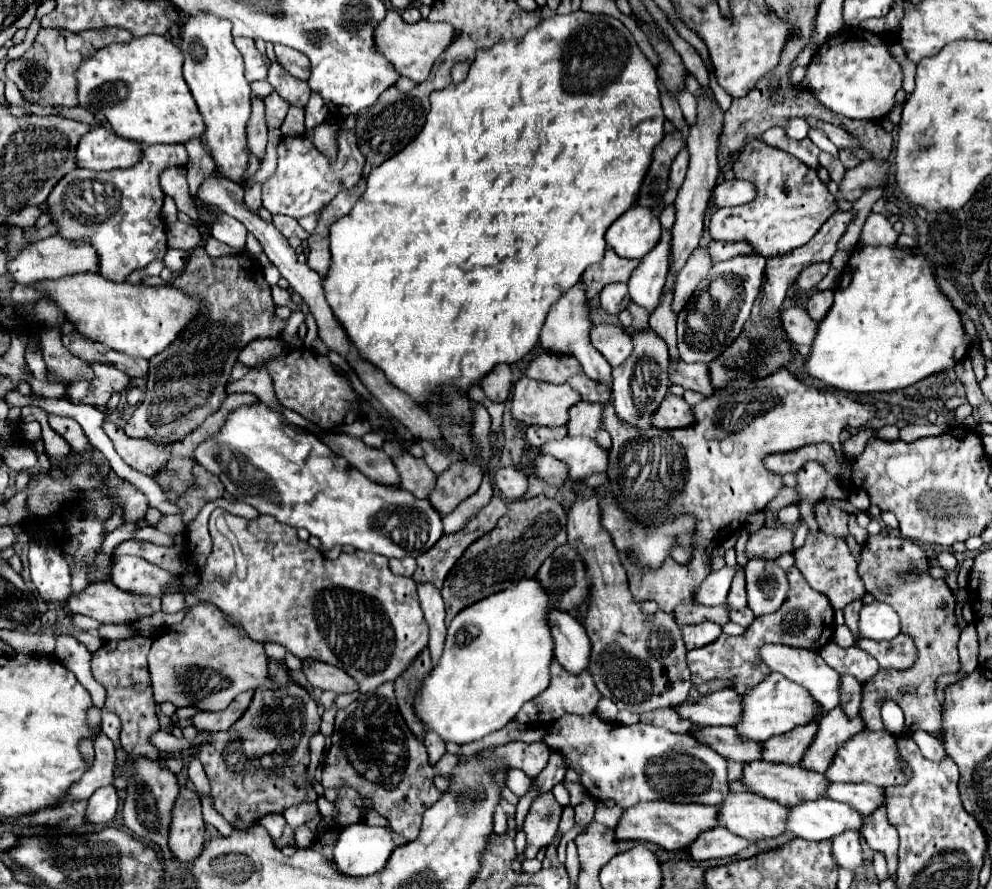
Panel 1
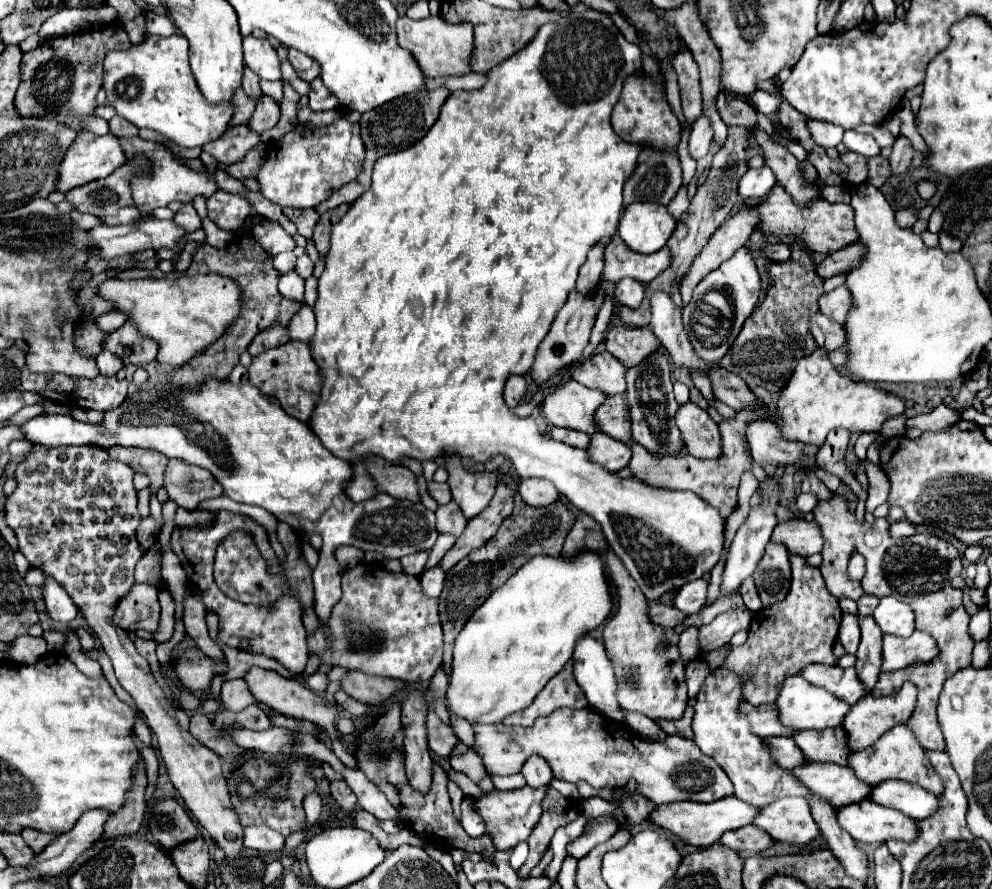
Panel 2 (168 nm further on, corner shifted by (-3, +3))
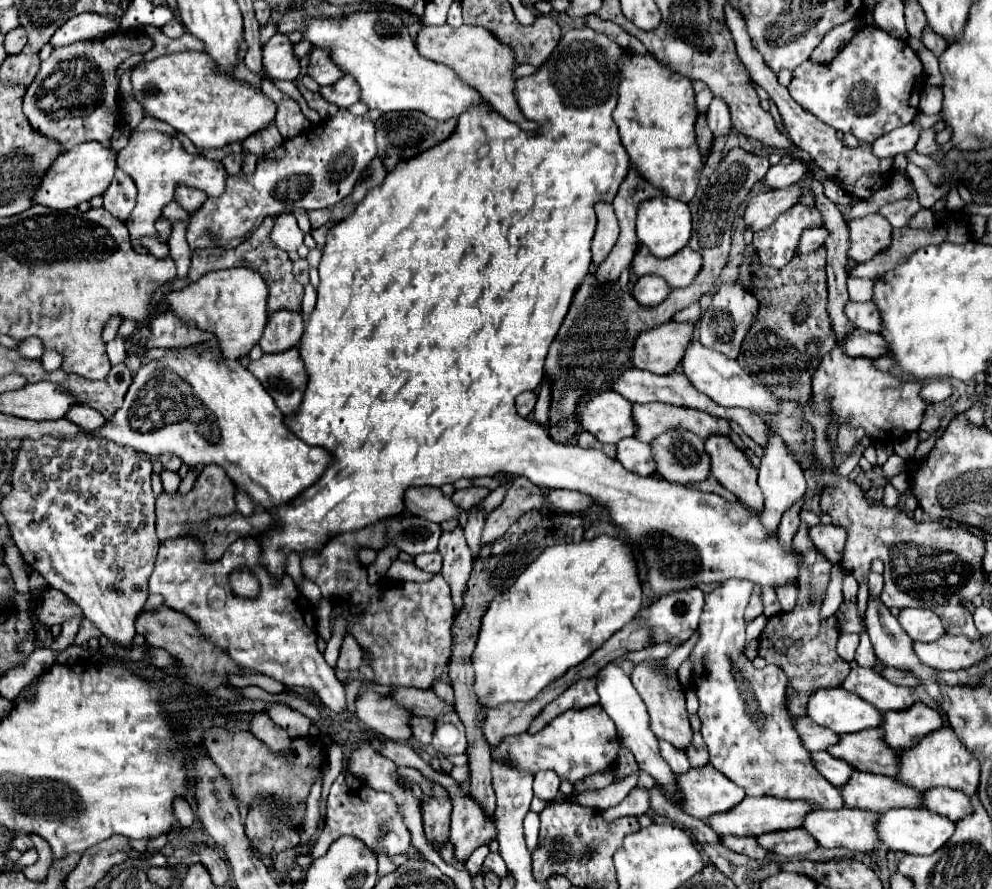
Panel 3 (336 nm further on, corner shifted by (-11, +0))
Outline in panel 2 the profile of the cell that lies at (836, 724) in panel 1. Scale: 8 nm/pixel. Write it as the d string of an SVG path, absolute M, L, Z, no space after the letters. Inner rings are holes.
M903 684L901 692L893 694L893 696L865 696L865 700L859 700L859 704L851 706L851 712L847 714L847 720L843 722L843 728L849 736L849 744L851 748L857 752L857 750L863 750L871 744L875 744L875 740L879 740L887 730L891 730L893 726L897 724L905 724L913 710L915 710L915 684Z

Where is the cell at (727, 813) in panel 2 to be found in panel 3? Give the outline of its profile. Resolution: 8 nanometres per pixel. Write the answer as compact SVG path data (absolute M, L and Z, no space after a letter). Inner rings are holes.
M745 797L739 805L733 807L733 811L725 811L723 815L709 815L707 825L719 835L761 835L769 831L781 831L781 829L795 829L803 823L803 815L817 809L809 801L789 801L789 799L773 799L773 797Z

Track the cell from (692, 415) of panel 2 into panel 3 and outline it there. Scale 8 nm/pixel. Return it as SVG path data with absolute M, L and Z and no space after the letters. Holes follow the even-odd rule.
M725 435L705 439L705 451L711 457L711 475L745 505L761 511L763 495L757 485L757 469L745 459L743 451Z

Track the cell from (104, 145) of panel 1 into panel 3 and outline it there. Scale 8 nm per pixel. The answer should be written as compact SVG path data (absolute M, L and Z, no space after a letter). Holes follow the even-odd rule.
M81 143L71 151L59 155L55 163L47 169L39 189L33 195L33 203L41 203L51 209L71 209L83 201L91 201L95 195L101 195L111 185L113 173L117 169L117 151L103 147L101 143Z

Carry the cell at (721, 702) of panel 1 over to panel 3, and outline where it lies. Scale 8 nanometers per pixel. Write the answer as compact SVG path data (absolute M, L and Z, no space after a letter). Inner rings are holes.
M809 717L795 719L795 731L799 731L799 739L803 739L807 751L825 751L829 745L837 743L837 733L813 723Z

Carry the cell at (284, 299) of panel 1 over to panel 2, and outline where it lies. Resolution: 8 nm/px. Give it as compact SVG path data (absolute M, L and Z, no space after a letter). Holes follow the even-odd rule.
M291 270L291 272L287 272L287 274L281 276L281 280L279 280L279 292L283 296L287 296L287 298L303 302L303 284L305 284L305 280L295 270Z

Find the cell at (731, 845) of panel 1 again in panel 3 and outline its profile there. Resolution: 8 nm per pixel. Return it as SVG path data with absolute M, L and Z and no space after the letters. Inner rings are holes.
M797 827L797 829L787 829L787 831L771 831L771 833L763 833L759 837L759 845L775 855L787 857L787 859L799 859L805 857L809 851L813 851L817 847L815 839L811 835L805 833L805 829Z

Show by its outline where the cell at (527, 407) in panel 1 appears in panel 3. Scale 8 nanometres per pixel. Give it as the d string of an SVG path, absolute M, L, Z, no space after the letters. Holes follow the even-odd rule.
M603 391L579 405L579 425L601 443L617 443L635 433L631 403L615 391Z

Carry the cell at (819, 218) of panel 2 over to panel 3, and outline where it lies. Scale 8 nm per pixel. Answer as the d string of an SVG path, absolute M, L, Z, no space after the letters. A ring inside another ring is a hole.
M879 213L861 219L851 219L847 221L847 229L851 241L847 255L853 261L867 261L875 257L891 241L891 225Z

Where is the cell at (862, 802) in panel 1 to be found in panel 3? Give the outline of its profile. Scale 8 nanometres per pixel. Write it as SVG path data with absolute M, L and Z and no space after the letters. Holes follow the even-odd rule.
M933 787L921 791L921 799L923 799L923 809L935 811L943 817L949 817L951 821L959 821L963 815L973 811L969 797L949 787Z

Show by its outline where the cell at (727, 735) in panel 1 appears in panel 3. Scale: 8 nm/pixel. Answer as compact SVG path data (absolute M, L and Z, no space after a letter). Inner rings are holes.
M817 751L817 753L811 753L811 763L815 763L817 771L827 777L827 781L835 787L841 787L849 781L851 773L853 773L853 767L847 765L845 761L841 759L835 759L831 757L827 751Z

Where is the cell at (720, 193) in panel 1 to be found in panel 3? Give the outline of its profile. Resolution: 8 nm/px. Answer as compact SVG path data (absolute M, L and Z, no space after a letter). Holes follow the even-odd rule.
M783 157L775 167L771 167L763 179L765 189L775 189L775 187L791 187L795 185L805 173L809 171L809 167L805 165L805 161L801 159L791 159L791 157Z

